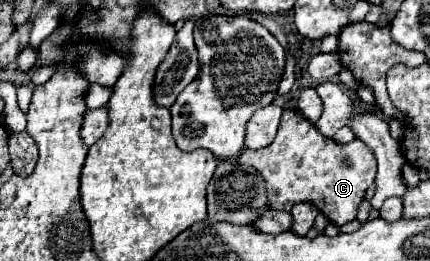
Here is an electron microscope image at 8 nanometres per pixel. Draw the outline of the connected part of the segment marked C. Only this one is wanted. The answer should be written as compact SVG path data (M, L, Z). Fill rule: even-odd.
M295 109L283 111L277 137L271 145L255 151L245 149L239 155L239 163L255 167L263 175L271 209L291 211L295 203L311 201L335 225L345 225L357 217L357 207L365 199L365 191L373 185L377 173L377 161L361 139L347 145L325 139L315 125Z

